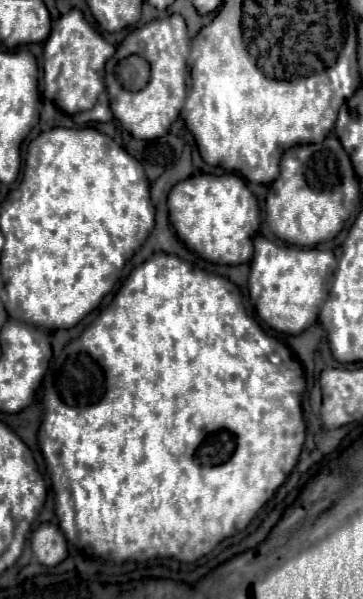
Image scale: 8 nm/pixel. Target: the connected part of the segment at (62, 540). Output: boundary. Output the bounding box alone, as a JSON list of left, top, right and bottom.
[30,525,68,567]

